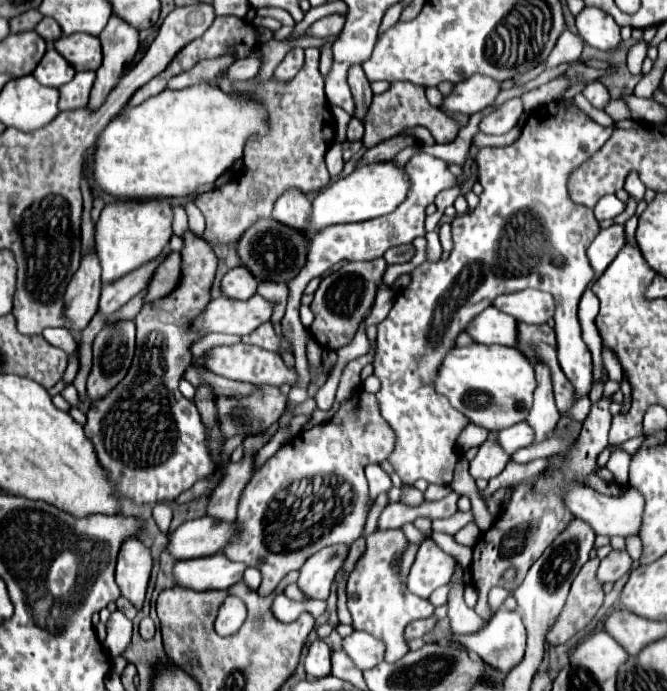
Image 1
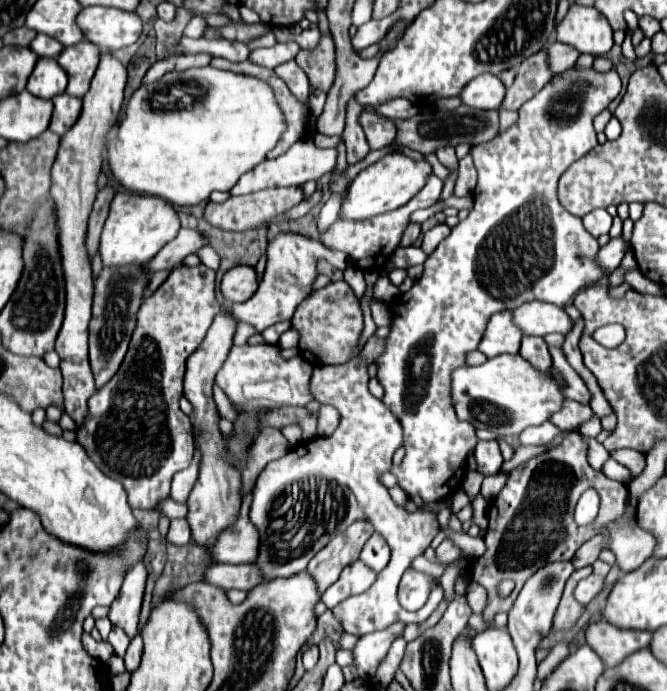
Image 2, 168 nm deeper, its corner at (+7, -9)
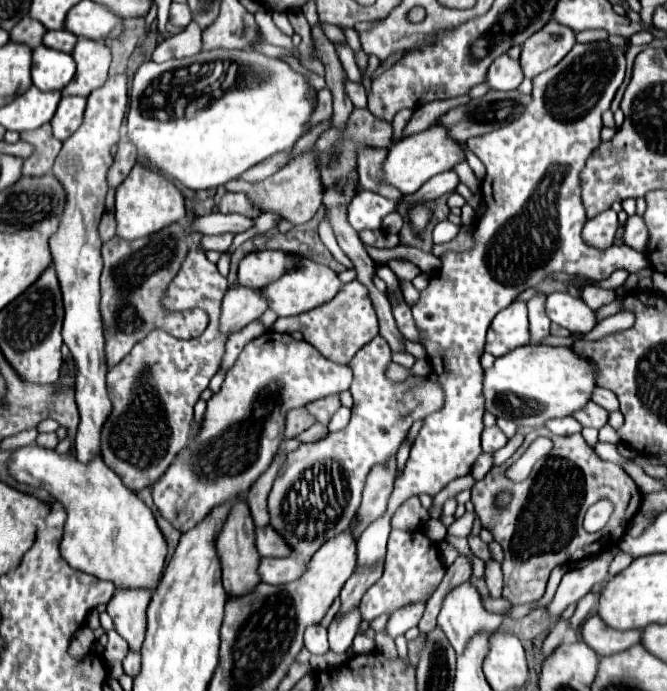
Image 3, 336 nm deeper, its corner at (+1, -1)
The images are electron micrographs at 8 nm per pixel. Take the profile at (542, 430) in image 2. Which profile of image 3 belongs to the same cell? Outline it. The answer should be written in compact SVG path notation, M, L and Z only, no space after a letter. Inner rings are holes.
M562 417L562 419L548 421L546 429L550 429L556 435L572 435L572 433L580 433L582 425L574 417Z

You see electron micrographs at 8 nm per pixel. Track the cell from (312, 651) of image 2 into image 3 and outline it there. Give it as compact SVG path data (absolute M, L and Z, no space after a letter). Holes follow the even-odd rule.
M316 623L310 625L304 633L304 647L312 653L312 655L324 655L330 647L328 647L328 635L326 635L326 627Z

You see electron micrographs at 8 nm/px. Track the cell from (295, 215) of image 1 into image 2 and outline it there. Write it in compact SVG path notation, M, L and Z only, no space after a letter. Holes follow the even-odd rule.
M286 231L286 233L278 233L272 241L268 241L268 263L266 263L266 271L264 277L260 281L258 291L244 303L232 303L226 307L226 313L230 317L234 317L238 323L248 323L252 325L258 333L262 333L266 327L278 323L278 321L286 321L294 315L296 307L312 293L312 283L316 279L316 261L325 258L330 264L340 270L344 270L349 266L347 255L340 251L332 251L320 241L306 237L302 233L294 233L294 231Z

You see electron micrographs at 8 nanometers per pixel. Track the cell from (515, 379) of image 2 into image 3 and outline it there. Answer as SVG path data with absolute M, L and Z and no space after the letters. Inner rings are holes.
M522 345L496 359L494 367L484 373L484 397L486 409L494 417L504 417L514 421L518 427L544 427L546 421L556 417L568 417L580 411L596 387L596 367L590 359L580 359L572 347L548 347L548 345Z

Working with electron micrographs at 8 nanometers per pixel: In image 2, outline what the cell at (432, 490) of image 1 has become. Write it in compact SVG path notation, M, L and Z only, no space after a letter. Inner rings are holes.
M372 337L356 359L342 365L314 369L310 393L316 401L338 409L340 425L328 439L316 437L302 441L298 451L294 447L284 457L268 463L256 481L250 505L252 523L260 533L260 549L254 565L260 569L264 583L304 571L312 555L324 549L330 539L340 535L340 531L346 531L354 521L370 521L374 531L386 539L392 549L392 557L378 573L372 587L360 595L344 599L332 609L342 629L352 635L380 631L398 621L424 623L442 601L442 587L438 583L432 587L426 605L414 613L400 607L396 597L400 575L438 535L438 519L430 509L430 503L424 503L412 513L402 509L378 481L378 475L390 469L394 451L402 447L402 427L398 419L368 391L368 365L376 361L382 349L384 341Z

